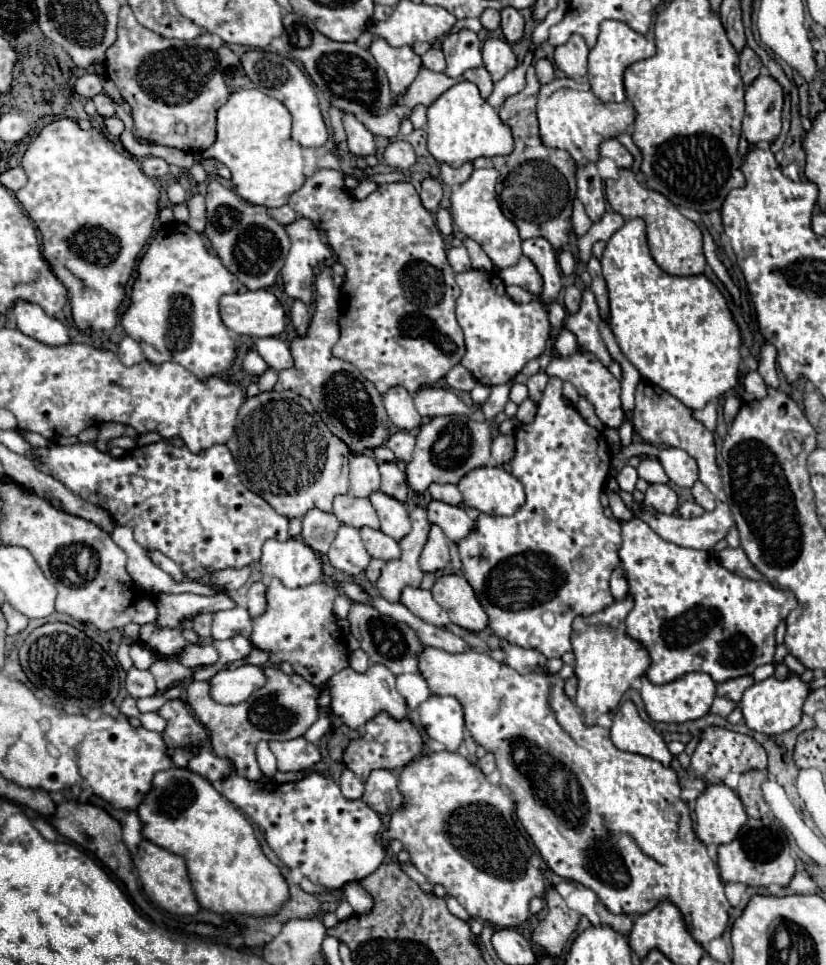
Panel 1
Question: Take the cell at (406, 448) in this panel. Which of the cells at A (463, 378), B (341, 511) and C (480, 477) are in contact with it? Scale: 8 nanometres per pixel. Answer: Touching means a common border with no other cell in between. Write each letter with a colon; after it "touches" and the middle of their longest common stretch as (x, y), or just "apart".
A: apart
B: apart
C: apart

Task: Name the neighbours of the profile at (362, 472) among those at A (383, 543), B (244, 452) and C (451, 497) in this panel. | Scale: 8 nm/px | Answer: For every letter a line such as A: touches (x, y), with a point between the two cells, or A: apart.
A: apart
B: touches (347, 474)
C: apart

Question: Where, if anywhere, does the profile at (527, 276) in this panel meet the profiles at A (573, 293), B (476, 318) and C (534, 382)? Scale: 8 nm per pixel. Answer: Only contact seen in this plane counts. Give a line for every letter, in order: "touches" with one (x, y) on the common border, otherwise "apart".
A: apart
B: touches (500, 278)
C: apart

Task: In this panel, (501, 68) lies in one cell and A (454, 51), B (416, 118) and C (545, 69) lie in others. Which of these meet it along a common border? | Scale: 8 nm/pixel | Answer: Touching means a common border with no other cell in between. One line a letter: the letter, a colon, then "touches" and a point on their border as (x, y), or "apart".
A: touches (481, 52)
B: apart
C: apart

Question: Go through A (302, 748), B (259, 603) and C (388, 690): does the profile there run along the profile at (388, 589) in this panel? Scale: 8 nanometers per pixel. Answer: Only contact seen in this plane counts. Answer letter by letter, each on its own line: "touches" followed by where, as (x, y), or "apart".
A: apart
B: apart
C: apart

